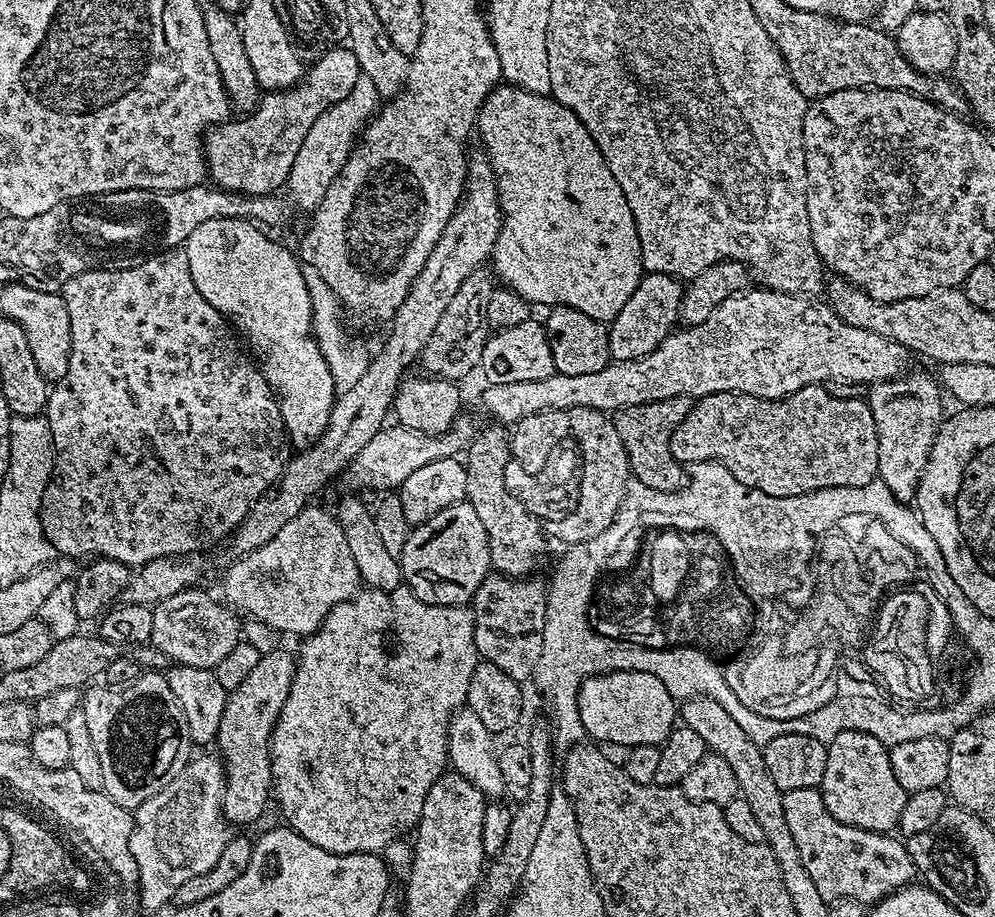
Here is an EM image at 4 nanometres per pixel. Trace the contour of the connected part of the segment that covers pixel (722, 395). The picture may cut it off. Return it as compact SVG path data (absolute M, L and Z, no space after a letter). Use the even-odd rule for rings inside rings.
M811 384L780 400L767 400L741 392L719 392L701 396L693 403L690 414L670 434L670 454L677 462L691 466L717 460L724 464L742 486L762 490L778 498L805 496L823 488L861 488L879 477L878 430L867 399L843 400L827 392L824 384Z

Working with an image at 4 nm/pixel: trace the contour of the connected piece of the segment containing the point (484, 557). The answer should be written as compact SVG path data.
M466 502L446 506L434 518L415 525L398 559L403 583L427 604L467 605L492 568L486 530L474 506Z

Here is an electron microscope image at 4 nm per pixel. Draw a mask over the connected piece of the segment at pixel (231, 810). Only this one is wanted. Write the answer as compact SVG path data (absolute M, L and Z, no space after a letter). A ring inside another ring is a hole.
M277 650L274 652L261 655L258 666L254 666L254 671L244 679L242 686L238 686L232 692L228 693L228 701L226 702L226 710L222 710L222 722L218 726L218 734L216 735L214 744L215 747L220 747L218 751L219 759L224 766L224 816L228 819L229 824L239 826L239 824L252 824L264 812L264 807L267 806L268 800L270 804L270 793L272 792L272 759L270 758L270 746L268 741L272 739L272 731L278 722L278 718L282 714L282 706L286 706L286 698L290 694L290 686L294 682L294 674L296 673L296 662L293 653Z

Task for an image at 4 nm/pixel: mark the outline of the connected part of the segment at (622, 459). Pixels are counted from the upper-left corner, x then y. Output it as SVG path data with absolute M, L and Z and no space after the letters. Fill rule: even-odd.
M584 408L584 416L588 416L588 428L584 428L584 424L576 424L576 432L580 432L580 440L584 440L584 456L588 456L584 500L580 500L580 508L576 508L564 524L556 524L556 528L551 528L547 533L552 540L561 540L564 546L581 544L606 530L606 526L614 520L614 514L618 514L630 483L626 446L622 446L622 438L618 438L612 416L593 408Z

